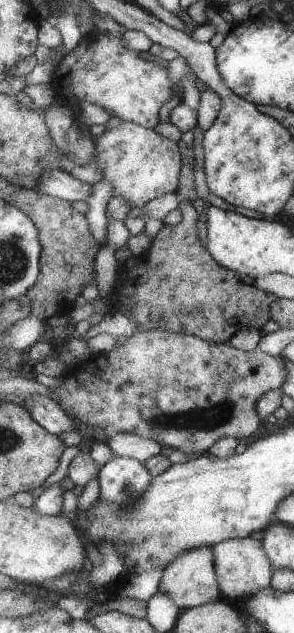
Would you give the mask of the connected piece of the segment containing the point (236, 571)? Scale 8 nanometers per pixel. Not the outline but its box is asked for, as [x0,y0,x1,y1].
[214,537,275,603]

